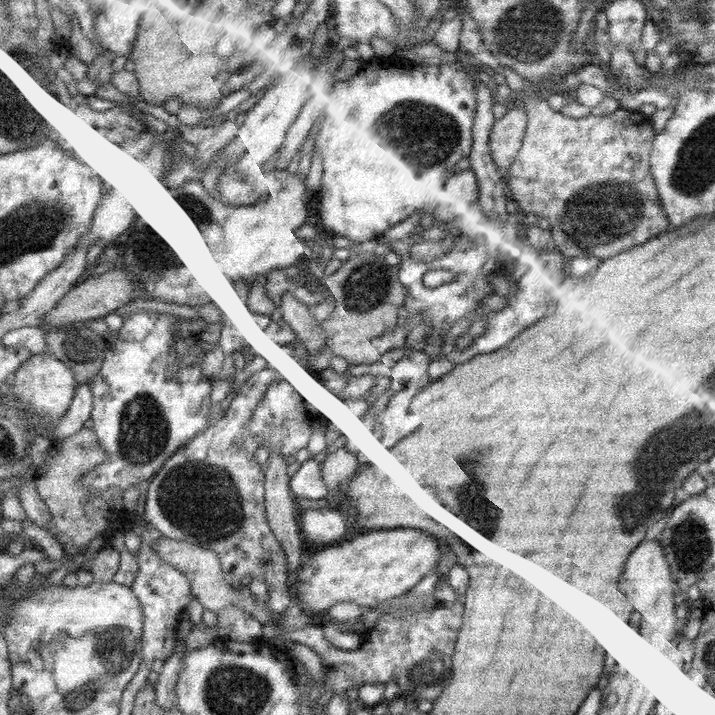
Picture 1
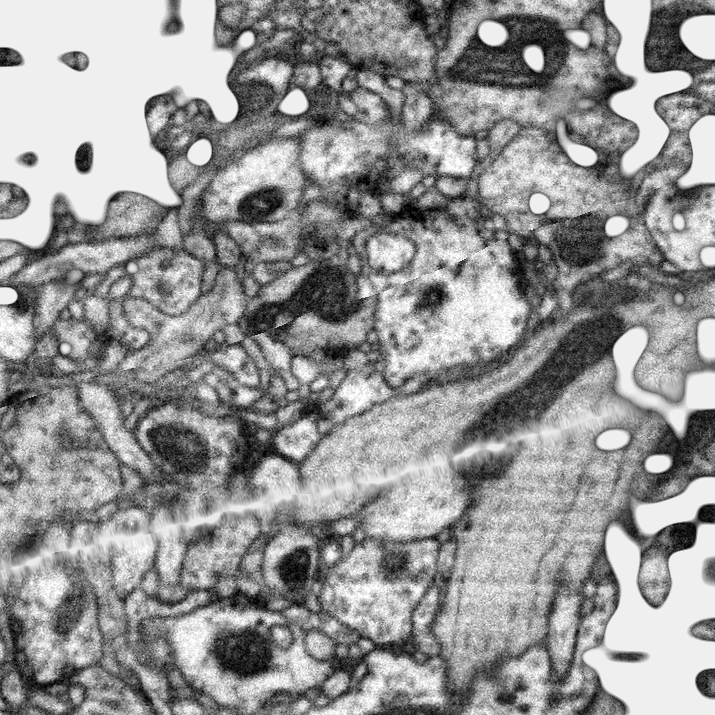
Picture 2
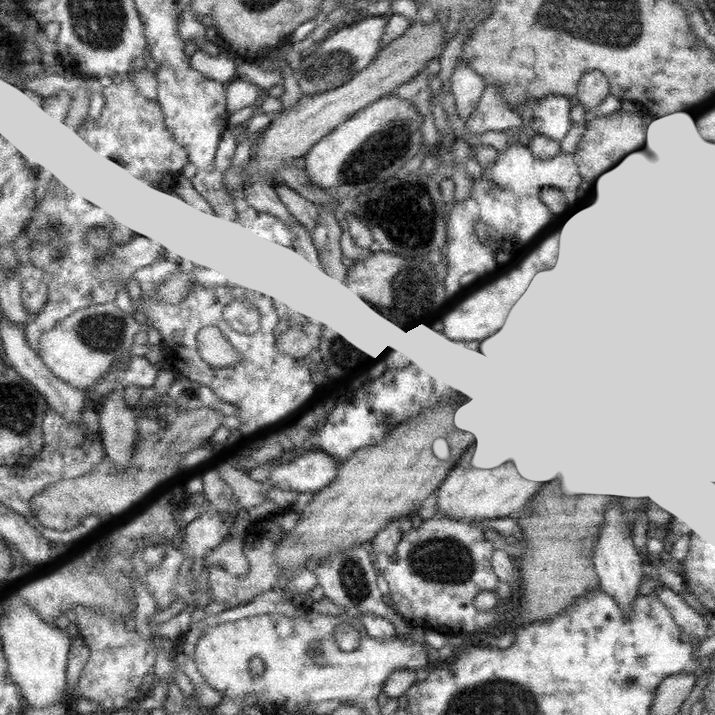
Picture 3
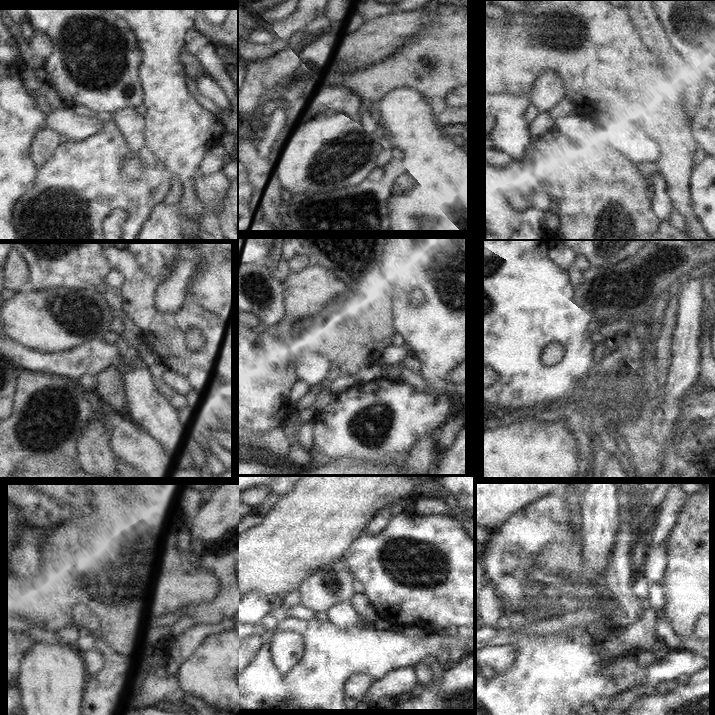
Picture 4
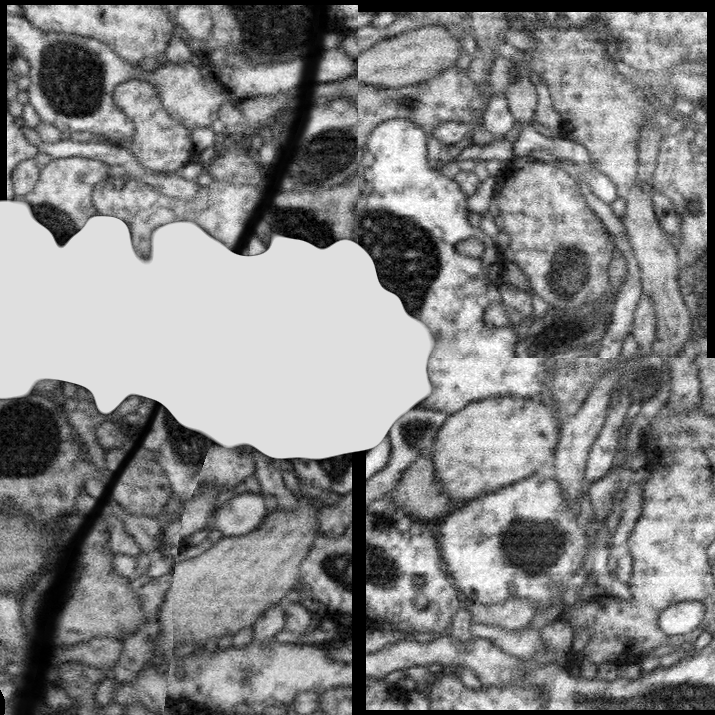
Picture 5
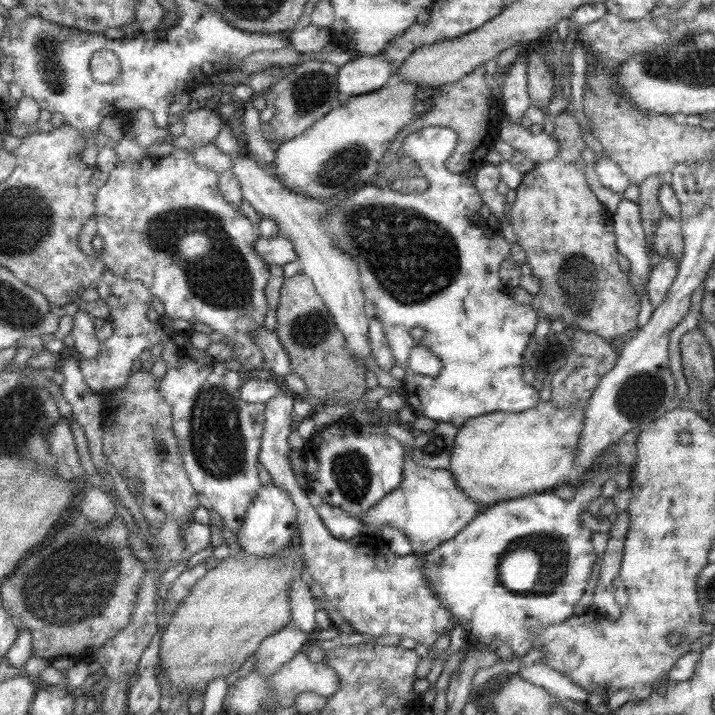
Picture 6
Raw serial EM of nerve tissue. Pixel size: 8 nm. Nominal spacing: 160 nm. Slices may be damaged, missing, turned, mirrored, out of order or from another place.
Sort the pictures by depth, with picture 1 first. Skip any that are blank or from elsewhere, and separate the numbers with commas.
1, 2, 3, 4, 5, 6

